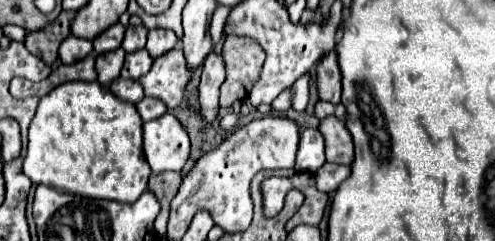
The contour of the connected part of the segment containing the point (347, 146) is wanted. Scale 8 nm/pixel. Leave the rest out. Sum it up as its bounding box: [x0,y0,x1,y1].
[319,115,353,165]

